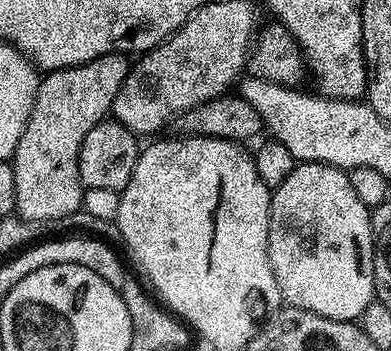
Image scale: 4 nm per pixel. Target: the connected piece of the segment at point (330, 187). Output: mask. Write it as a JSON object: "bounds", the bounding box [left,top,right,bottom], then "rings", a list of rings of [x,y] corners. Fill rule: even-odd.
{"bounds":[268,162,374,321],"rings":[[[315,162],[297,163],[295,170],[272,192],[268,219],[268,253],[281,301],[285,305],[310,310],[331,320],[359,321],[362,310],[374,298],[372,269],[372,217],[370,210],[354,194],[347,171]]]}

